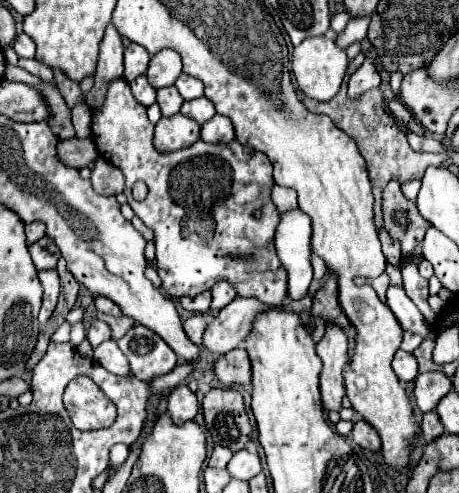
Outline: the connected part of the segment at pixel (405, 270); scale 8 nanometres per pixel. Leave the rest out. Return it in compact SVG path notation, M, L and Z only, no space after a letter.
M404 259L402 265L400 265L400 273L402 273L402 287L406 289L406 295L416 303L416 307L426 317L426 321L434 323L436 315L432 313L432 309L426 303L426 299L428 299L428 281L424 277L420 277L416 263L412 259Z

